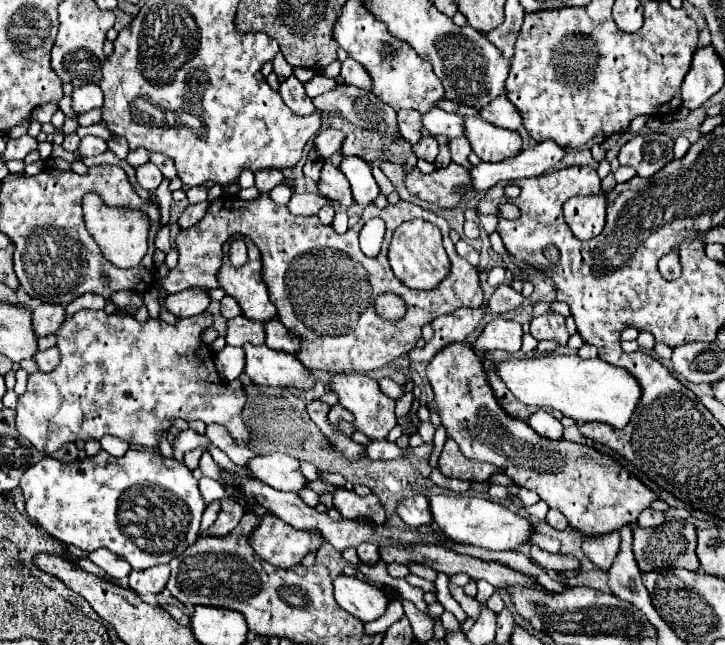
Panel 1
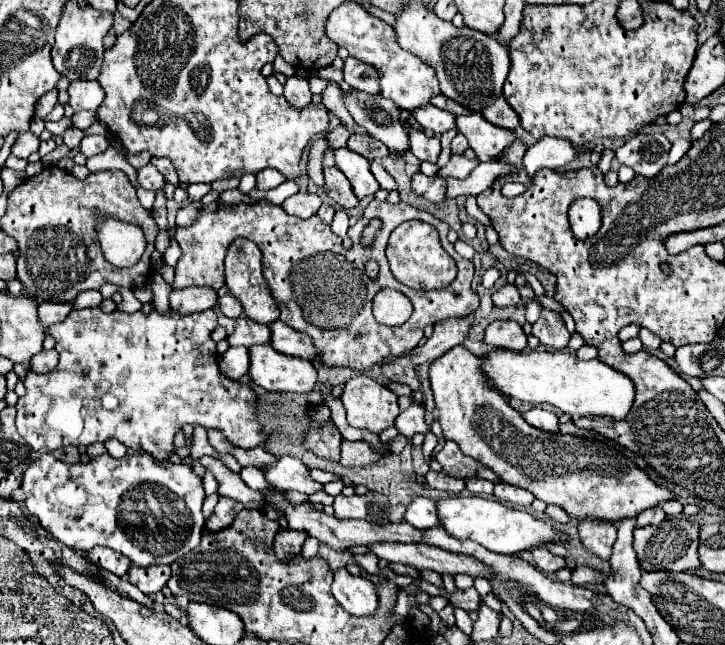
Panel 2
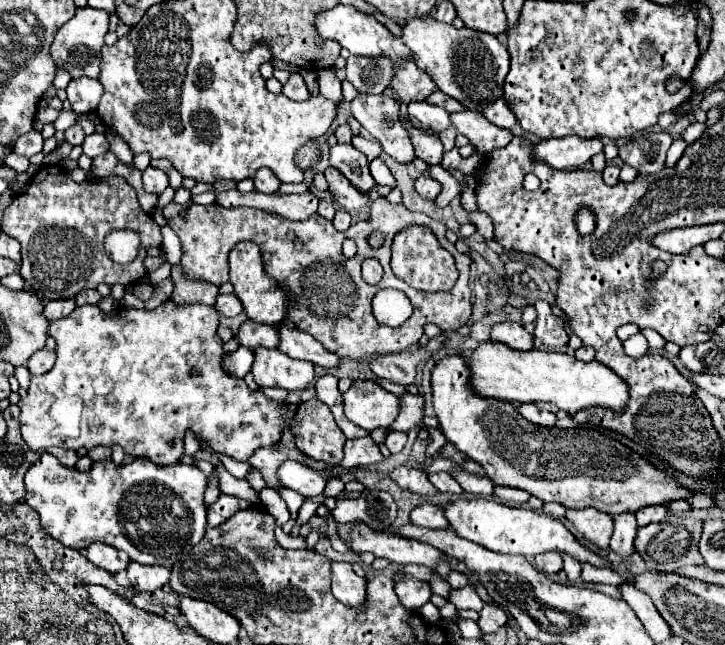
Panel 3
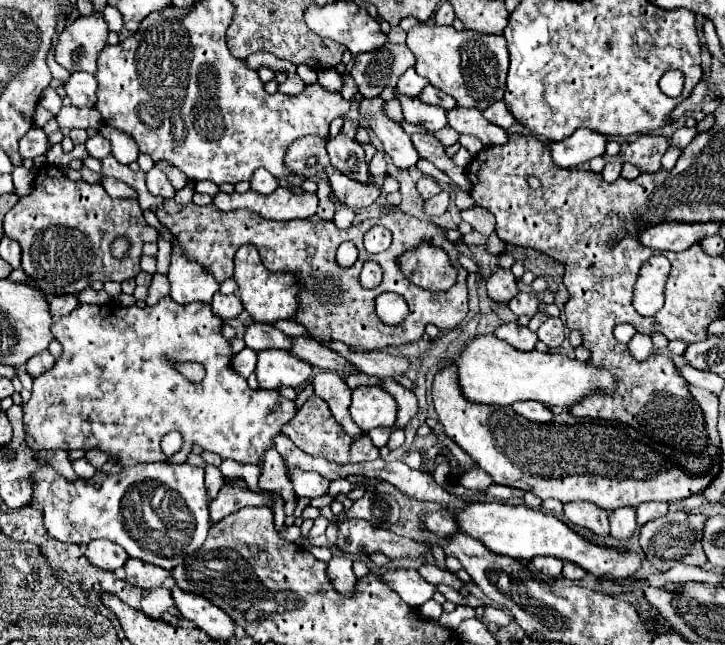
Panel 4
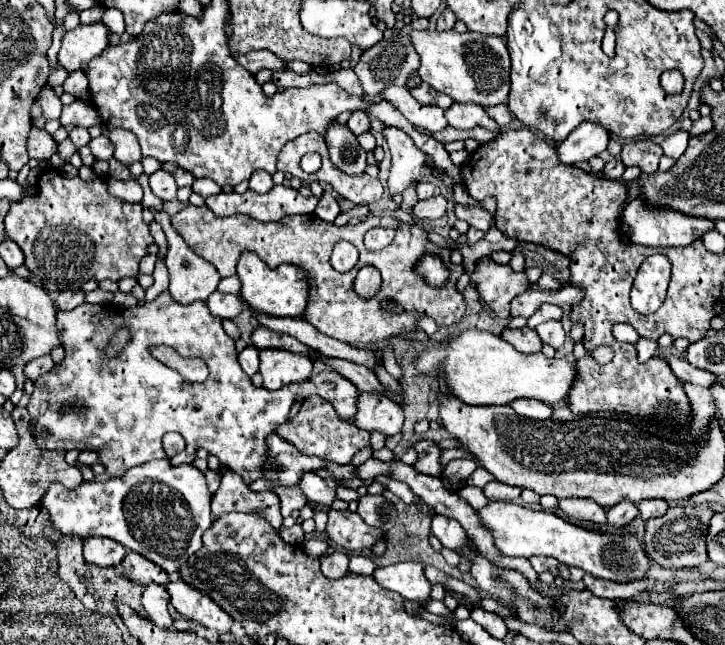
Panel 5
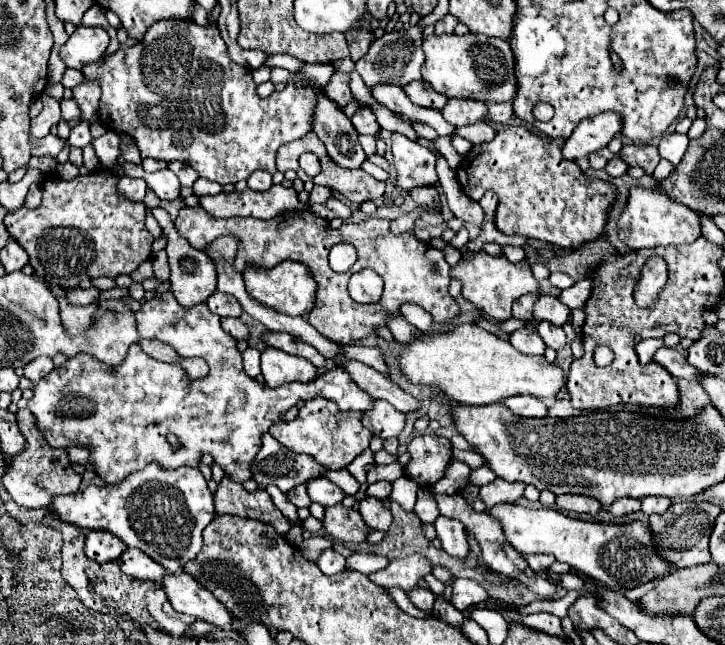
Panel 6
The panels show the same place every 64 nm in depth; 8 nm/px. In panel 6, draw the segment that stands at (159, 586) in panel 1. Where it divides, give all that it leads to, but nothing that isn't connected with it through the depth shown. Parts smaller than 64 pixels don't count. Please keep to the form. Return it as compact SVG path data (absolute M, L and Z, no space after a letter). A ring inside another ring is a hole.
M128 548L124 552L124 556L120 556L118 566L126 576L132 576L136 580L152 580L152 582L160 584L166 576L166 572L164 572L164 568L160 568L160 564L156 564L150 556L144 556L144 552L140 552L136 548Z

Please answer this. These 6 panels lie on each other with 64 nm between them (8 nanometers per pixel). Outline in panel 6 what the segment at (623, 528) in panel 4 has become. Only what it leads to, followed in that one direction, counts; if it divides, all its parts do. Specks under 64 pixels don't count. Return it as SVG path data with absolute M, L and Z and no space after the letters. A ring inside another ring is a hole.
M620 498L620 500L616 500L616 502L608 508L608 512L610 512L612 516L616 516L616 518L634 514L634 512L638 512L638 510L640 510L640 500L634 500L634 498Z

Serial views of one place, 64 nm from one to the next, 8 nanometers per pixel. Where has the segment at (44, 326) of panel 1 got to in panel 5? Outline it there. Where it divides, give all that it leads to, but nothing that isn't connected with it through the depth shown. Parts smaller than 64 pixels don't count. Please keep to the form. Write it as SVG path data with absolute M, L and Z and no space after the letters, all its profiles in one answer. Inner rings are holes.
M68 290L68 292L60 292L58 298L54 300L56 304L56 310L62 310L62 312L68 312L76 306L80 306L84 302L84 294L82 292L74 292L74 290Z

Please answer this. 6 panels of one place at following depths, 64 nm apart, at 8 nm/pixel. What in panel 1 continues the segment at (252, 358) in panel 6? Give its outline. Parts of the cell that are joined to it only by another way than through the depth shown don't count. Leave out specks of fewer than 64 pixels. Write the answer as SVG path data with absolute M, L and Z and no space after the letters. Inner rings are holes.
M226 344L220 352L216 352L216 370L226 382L236 380L244 370L244 350Z

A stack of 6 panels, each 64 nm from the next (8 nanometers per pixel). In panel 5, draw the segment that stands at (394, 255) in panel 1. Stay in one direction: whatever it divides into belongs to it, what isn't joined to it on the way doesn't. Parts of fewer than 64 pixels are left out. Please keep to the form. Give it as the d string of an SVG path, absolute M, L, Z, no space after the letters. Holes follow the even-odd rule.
M424 254L424 258L416 262L416 274L424 276L424 282L430 286L444 286L450 276L440 256L432 256L432 254Z

